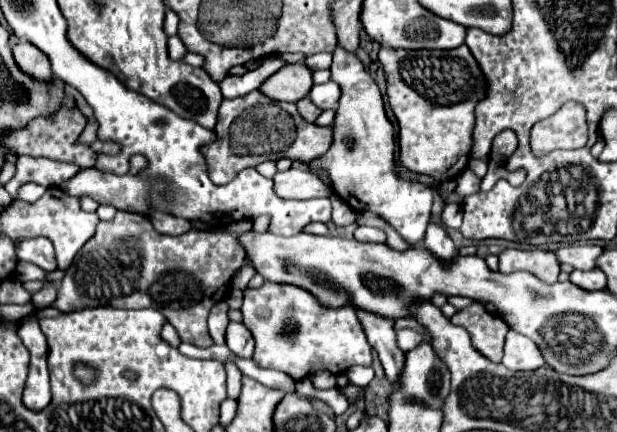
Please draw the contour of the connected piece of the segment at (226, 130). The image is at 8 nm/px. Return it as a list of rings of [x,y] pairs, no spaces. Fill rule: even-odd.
[[[251,91],[247,97],[241,99],[223,99],[215,133],[217,141],[213,145],[207,145],[203,151],[209,169],[209,179],[215,185],[229,183],[245,167],[257,167],[263,161],[279,161],[281,157],[309,165],[313,159],[319,159],[323,153],[327,153],[333,137],[331,127],[321,127],[303,121],[295,103],[271,101],[261,91]]]

